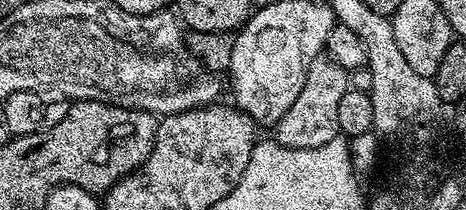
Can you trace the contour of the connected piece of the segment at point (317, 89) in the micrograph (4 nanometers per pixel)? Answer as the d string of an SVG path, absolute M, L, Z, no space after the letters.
M331 58L313 60L306 82L298 98L294 98L294 106L290 106L290 110L286 110L286 114L274 125L275 143L285 144L288 148L317 148L333 140L340 132L338 106L342 103L342 94L346 94L350 87L348 75L349 69Z

